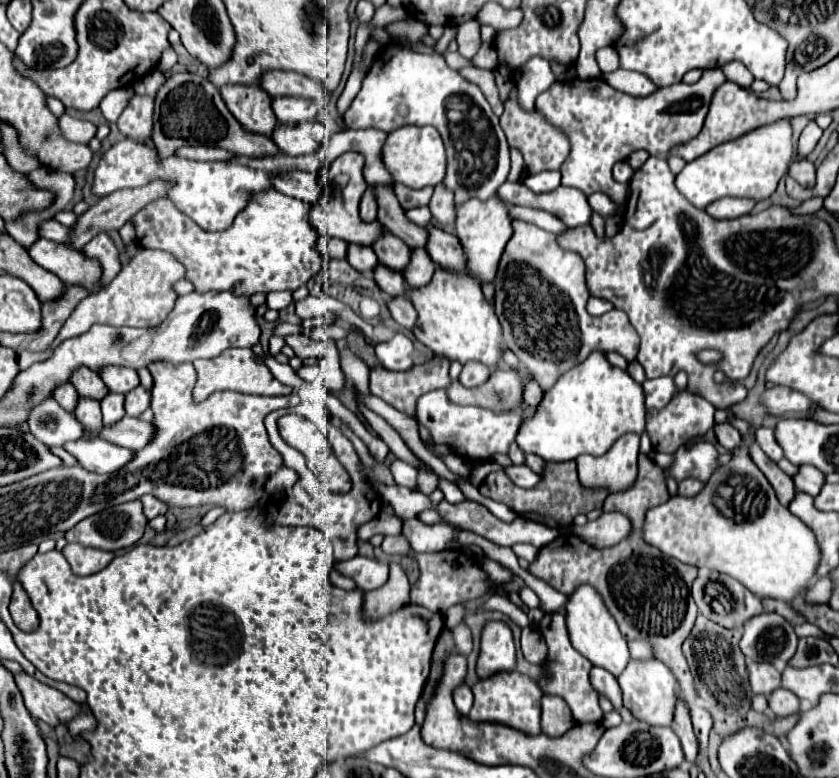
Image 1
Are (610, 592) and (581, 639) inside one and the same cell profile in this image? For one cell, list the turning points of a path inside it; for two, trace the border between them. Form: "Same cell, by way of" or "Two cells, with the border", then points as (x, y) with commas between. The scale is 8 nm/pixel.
Two cells, with the border (569, 597), (579, 586), (592, 586), (601, 595), (606, 609), (609, 610), (621, 634), (628, 641)

